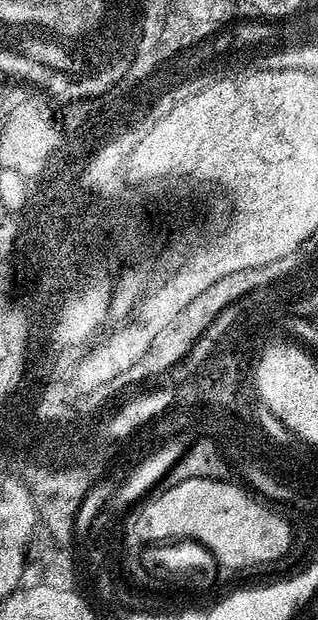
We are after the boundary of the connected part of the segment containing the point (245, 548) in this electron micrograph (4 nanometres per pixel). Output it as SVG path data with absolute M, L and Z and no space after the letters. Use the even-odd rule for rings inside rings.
M189 479L185 483L177 483L177 487L169 487L169 491L164 493L156 492L154 496L148 505L138 506L139 514L133 525L133 532L137 535L173 535L184 542L203 545L224 570L251 569L254 565L267 567L277 559L278 553L285 552L287 529L283 529L283 521L275 521L276 510L271 507L266 509L267 505L258 496L238 484Z

